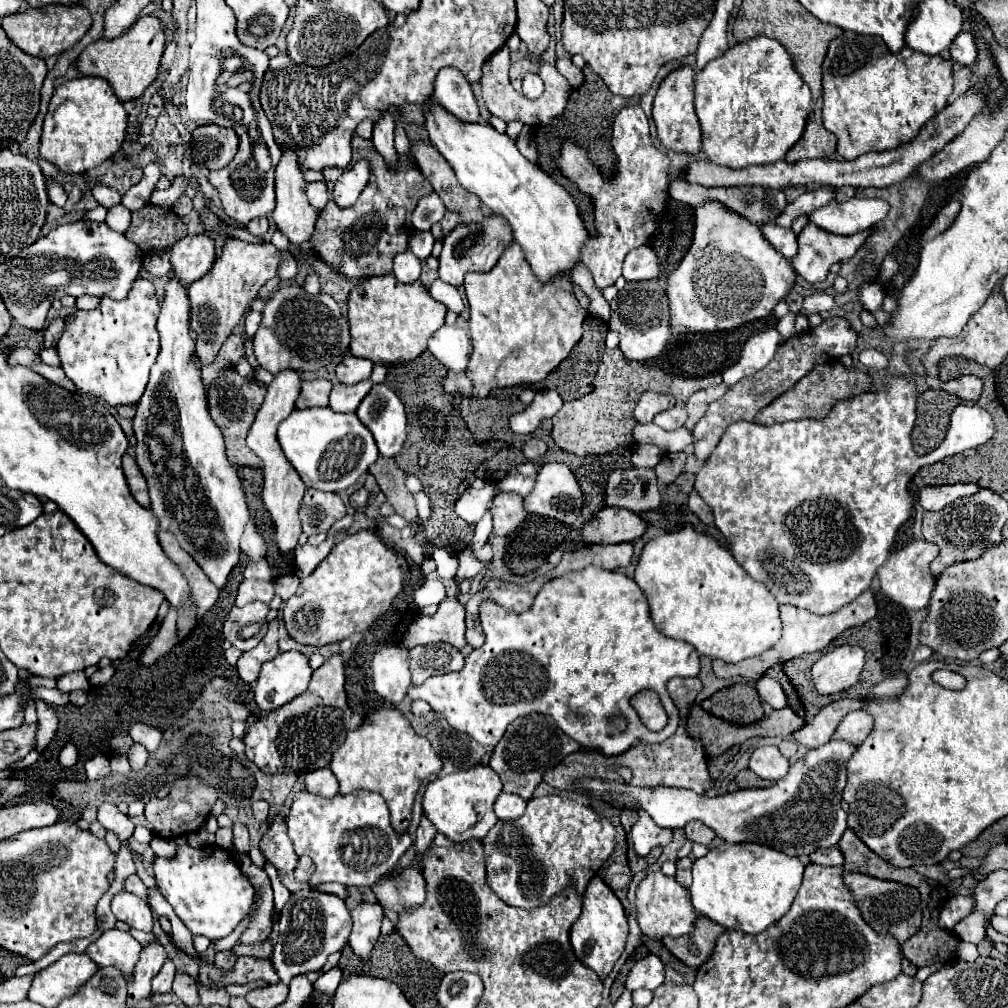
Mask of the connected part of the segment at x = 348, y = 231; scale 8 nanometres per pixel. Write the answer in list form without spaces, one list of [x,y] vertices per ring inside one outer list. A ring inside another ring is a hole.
[[[358,136],[352,138],[352,162],[360,158],[370,164],[370,182],[356,200],[354,206],[340,210],[330,198],[324,210],[318,214],[316,230],[310,238],[312,252],[328,264],[336,274],[354,280],[392,272],[392,258],[404,252],[408,246],[408,236],[412,232],[412,212],[418,200],[432,192],[430,182],[414,168],[410,156],[400,156],[398,172],[388,172],[382,156],[376,152],[370,140]]]

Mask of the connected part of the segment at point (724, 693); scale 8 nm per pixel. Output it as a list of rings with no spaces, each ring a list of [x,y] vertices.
[[[732,684],[718,690],[700,704],[712,716],[728,720],[738,726],[754,724],[762,716],[762,702],[752,684]]]

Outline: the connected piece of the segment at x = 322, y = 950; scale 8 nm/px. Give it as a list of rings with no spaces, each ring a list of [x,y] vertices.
[[[310,888],[298,890],[290,896],[282,908],[278,922],[278,942],[274,944],[272,964],[280,982],[290,984],[294,976],[306,972],[318,972],[332,952],[338,952],[348,942],[352,930],[352,918],[342,898],[334,894],[314,892]]]

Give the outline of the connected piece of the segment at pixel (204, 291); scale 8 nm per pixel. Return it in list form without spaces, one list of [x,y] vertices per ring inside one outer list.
[[[228,238],[222,246],[222,254],[216,258],[208,274],[188,286],[190,298],[190,328],[198,334],[196,356],[200,364],[212,362],[232,328],[240,322],[242,314],[250,308],[258,290],[276,274],[280,252],[272,244],[248,244]]]

